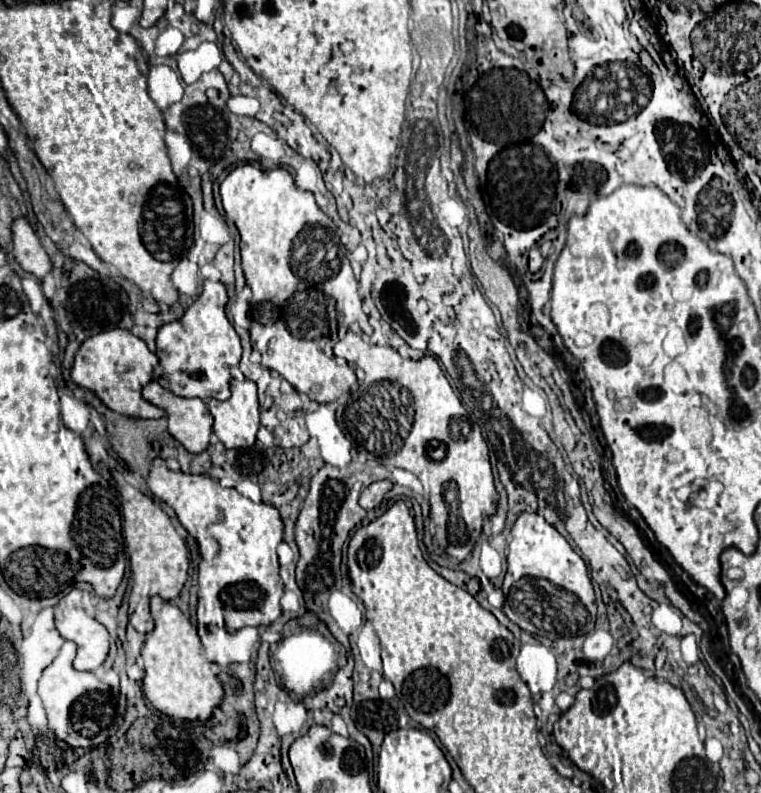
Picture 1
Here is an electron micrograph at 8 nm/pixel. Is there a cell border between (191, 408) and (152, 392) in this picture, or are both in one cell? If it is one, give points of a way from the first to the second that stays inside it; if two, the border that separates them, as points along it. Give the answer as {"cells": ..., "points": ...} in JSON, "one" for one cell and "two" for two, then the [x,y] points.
{"cells":"one","points":[[171,401]]}

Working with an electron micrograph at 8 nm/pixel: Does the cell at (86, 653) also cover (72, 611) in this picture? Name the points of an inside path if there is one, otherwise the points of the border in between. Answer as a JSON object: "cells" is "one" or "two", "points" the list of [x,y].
{"cells":"one","points":[[87,652]]}

